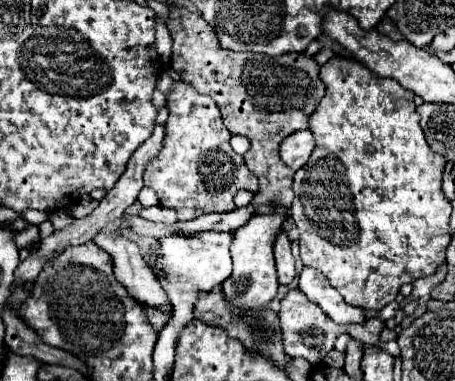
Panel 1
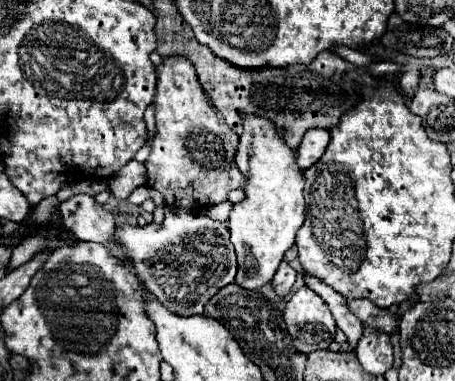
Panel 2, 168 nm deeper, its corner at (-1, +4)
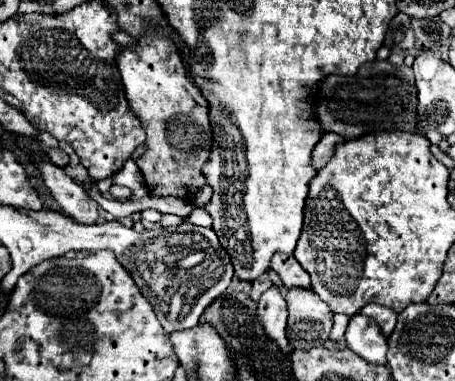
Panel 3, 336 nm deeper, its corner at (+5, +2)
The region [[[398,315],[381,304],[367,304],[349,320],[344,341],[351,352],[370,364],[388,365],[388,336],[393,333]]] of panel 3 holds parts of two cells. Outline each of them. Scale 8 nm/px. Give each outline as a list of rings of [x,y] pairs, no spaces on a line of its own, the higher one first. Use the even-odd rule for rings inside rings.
[[[367,304],[361,308],[360,314],[368,316],[370,320],[377,323],[378,328],[380,328],[386,339],[393,333],[397,324],[397,313],[381,304]]]
[[[355,314],[349,320],[344,336],[345,346],[370,364],[388,365],[388,339],[377,323],[368,316]]]

